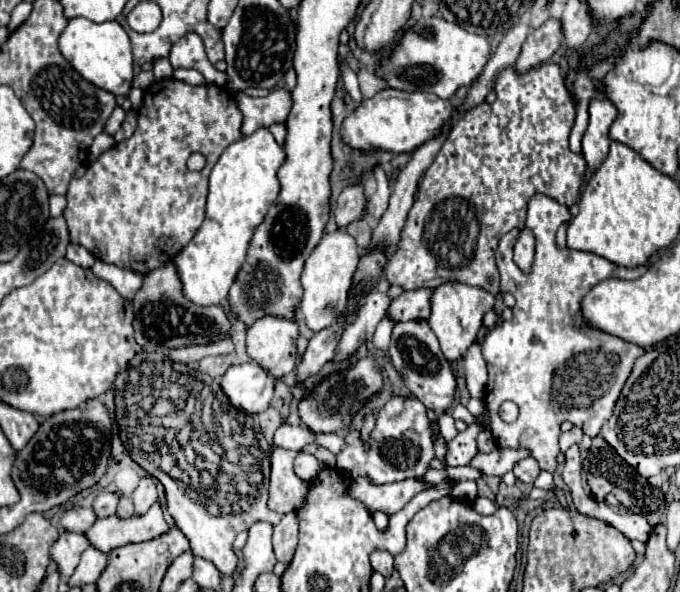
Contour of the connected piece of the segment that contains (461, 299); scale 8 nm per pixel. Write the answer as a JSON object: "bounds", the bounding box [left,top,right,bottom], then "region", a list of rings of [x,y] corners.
{"bounds":[427,283,495,363],"region":[[[443,283],[431,293],[431,315],[427,319],[429,327],[439,339],[441,351],[449,363],[461,359],[465,351],[473,345],[477,331],[481,329],[481,321],[485,311],[489,311],[495,303],[495,297],[481,287],[469,287],[467,283]]]}

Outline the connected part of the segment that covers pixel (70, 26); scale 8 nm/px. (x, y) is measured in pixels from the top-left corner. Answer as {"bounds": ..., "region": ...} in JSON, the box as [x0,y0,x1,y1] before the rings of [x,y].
{"bounds":[59,17,133,97],"region":[[[85,17],[68,20],[67,29],[59,37],[59,49],[71,67],[89,83],[113,93],[115,97],[127,95],[133,81],[133,55],[131,41],[117,21],[93,23]]]}

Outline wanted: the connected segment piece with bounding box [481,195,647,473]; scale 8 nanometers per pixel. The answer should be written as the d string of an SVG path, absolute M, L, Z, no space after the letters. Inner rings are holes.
M535 195L529 201L529 211L527 211L527 221L525 227L533 231L535 235L535 261L529 273L523 273L515 261L513 261L513 245L519 237L519 229L513 229L505 233L499 241L497 247L497 269L501 275L501 291L511 293L515 297L515 307L513 307L513 319L505 321L497 327L493 327L485 341L483 341L483 357L487 361L487 371L489 371L489 381L485 389L485 401L489 405L491 413L491 435L499 447L525 447L533 453L533 457L539 461L541 469L545 471L555 471L557 467L557 455L559 455L559 425L563 421L571 423L585 423L585 435L597 437L603 423L613 415L615 401L633 369L633 363L639 355L645 351L639 345L627 343L617 336L603 331L593 331L586 323L581 313L581 299L585 293L589 293L597 283L617 277L617 279L637 279L641 277L647 267L639 265L633 269L619 267L599 255L593 253L583 253L583 251L573 251L573 249L557 249L555 245L555 233L561 223L569 221L571 213L565 205L557 203L555 199L547 195ZM557 373L557 393L553 391L553 377ZM503 401L513 401L519 407L519 417L513 423L503 423L499 417L499 405Z

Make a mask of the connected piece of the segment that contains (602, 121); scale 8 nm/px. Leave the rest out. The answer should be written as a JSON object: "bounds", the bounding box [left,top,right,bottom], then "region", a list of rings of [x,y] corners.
{"bounds":[583,101,617,171],"region":[[[589,101],[589,127],[583,137],[583,157],[591,171],[595,171],[609,153],[609,127],[617,117],[617,109],[611,101]]]}

